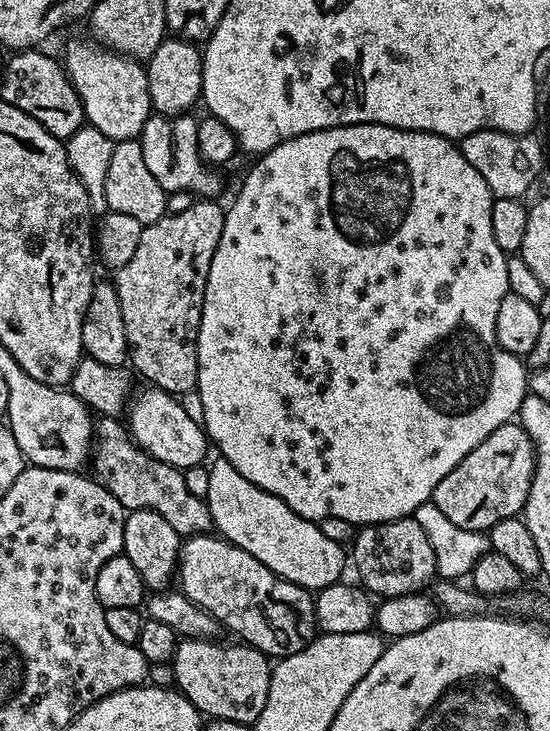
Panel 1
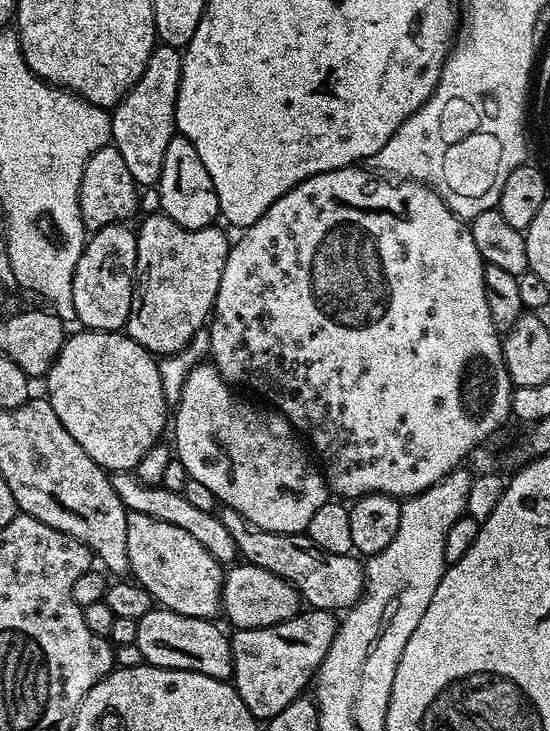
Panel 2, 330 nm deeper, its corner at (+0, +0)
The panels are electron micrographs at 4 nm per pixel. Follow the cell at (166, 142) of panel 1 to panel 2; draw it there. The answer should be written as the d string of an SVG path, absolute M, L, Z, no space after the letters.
M157 43L155 50L150 54L150 62L146 62L146 70L142 70L142 78L134 85L120 103L111 109L112 117L112 138L111 143L115 144L118 154L126 161L126 167L138 186L144 184L159 185L162 174L162 162L166 162L166 146L170 146L172 137L177 135L176 130L176 99L180 89L182 78L182 66L184 57L181 49L169 44Z

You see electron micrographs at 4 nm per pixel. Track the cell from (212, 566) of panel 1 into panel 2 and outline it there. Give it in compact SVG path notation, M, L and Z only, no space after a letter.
M129 512L126 522L126 550L130 558L130 572L135 583L141 584L159 607L203 620L212 620L221 615L220 595L224 585L225 569L220 561L214 558L214 554L210 554L210 550L206 550L206 546L202 546L198 538L186 534L182 526L172 526L170 522L155 520L150 518L150 514Z

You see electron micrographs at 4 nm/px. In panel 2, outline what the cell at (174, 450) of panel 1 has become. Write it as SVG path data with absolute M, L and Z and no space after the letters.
M79 330L67 337L62 346L62 350L58 354L58 358L52 363L52 369L48 371L46 383L48 383L48 392L46 398L50 402L50 406L54 410L54 414L58 414L58 422L62 422L62 426L66 430L66 434L70 434L70 438L74 438L74 442L78 442L78 446L82 446L82 450L86 450L86 454L90 454L90 458L94 458L94 462L98 467L104 469L105 472L111 474L114 472L131 472L137 466L138 462L142 462L142 454L146 454L146 450L150 450L150 446L161 443L160 436L170 424L170 405L166 402L166 398L162 394L162 378L160 377L160 366L157 357L151 352L147 352L142 346L138 346L138 342L134 342L123 331L119 332L94 332L91 330Z

